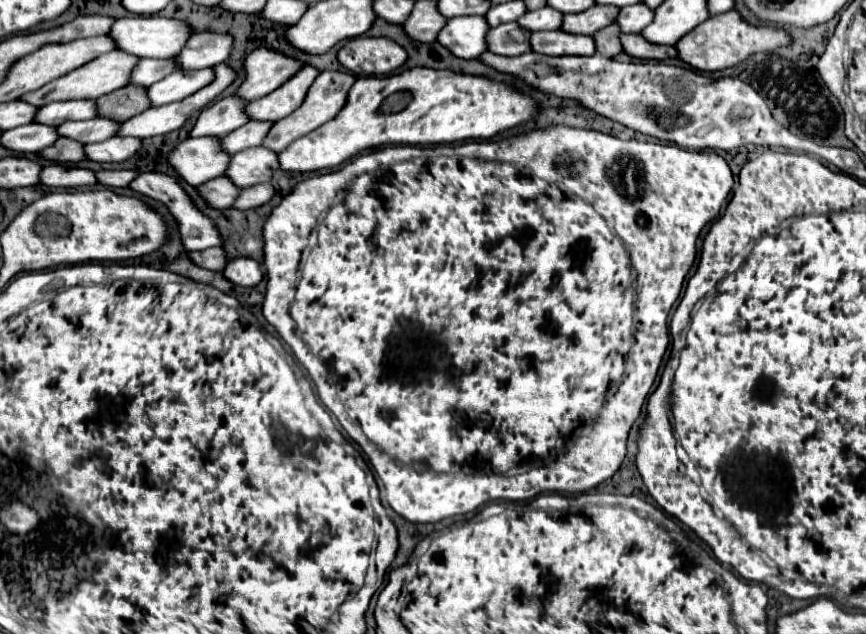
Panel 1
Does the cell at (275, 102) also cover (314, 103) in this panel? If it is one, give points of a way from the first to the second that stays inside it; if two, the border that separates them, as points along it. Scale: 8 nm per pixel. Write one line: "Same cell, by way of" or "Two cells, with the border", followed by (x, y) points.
Two cells, with the border (274, 122), (285, 119), (290, 113), (293, 113), (298, 107), (302, 106), (312, 83), (314, 83), (321, 72)

